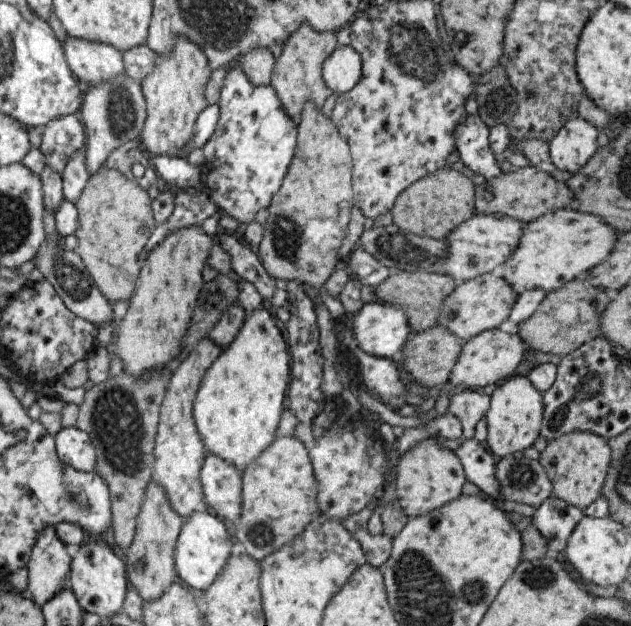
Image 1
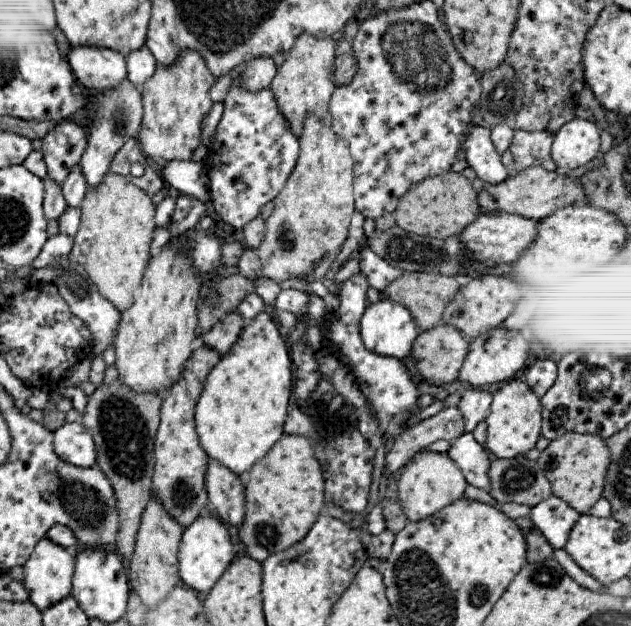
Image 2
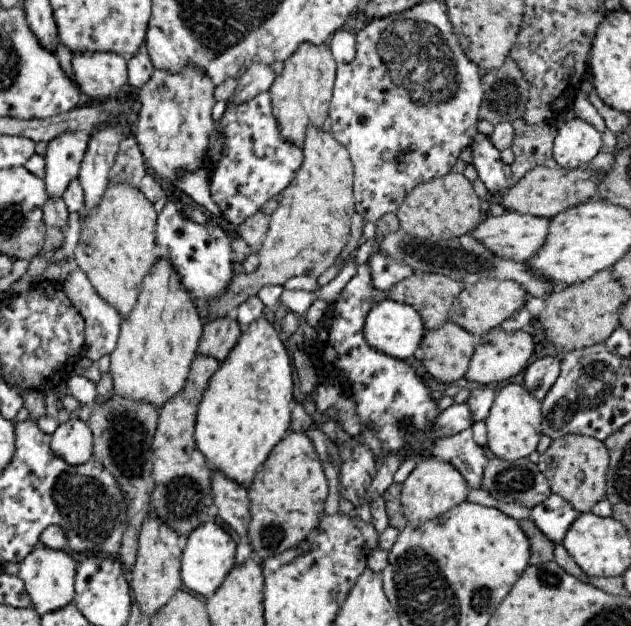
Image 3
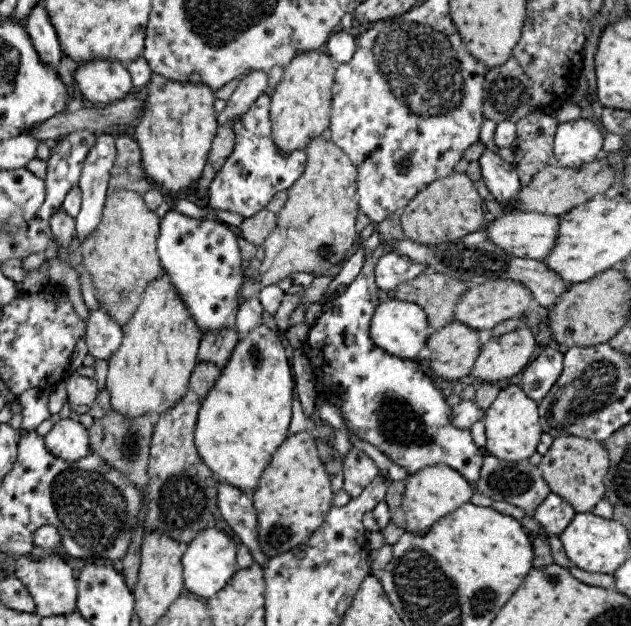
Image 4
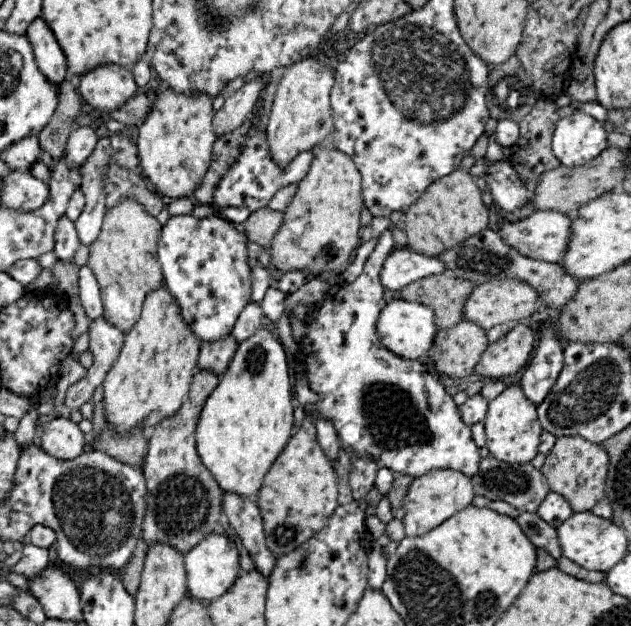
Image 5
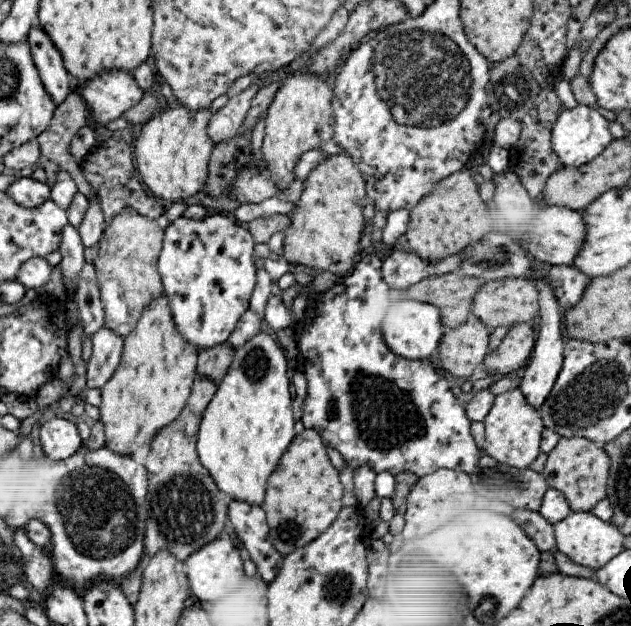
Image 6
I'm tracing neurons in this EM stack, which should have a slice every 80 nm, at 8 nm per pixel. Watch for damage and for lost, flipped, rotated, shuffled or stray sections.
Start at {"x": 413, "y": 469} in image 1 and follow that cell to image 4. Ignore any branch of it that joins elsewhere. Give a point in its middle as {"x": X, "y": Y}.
{"x": 429, "y": 495}

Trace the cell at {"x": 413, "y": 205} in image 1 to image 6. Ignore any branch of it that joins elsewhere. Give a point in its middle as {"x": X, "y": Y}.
{"x": 451, "y": 217}

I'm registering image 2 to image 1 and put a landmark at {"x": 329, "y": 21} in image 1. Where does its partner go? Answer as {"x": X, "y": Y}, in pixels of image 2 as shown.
{"x": 329, "y": 21}

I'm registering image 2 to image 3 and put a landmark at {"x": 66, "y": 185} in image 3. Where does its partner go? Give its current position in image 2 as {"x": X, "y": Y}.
{"x": 66, "y": 185}

